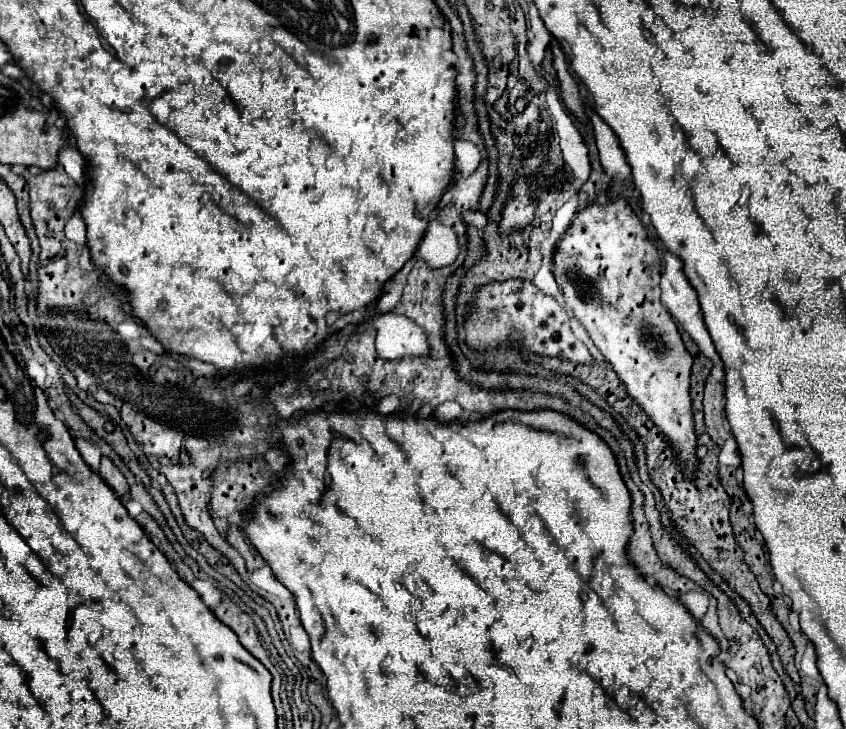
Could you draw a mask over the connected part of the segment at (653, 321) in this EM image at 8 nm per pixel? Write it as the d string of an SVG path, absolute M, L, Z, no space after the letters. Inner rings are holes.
M610 199L608 203L590 203L580 209L552 253L552 275L564 295L566 307L588 331L596 349L612 365L628 395L648 413L652 423L664 433L676 455L678 467L692 477L698 471L694 411L690 397L692 355L686 351L678 327L660 301L660 253L650 241L642 221L626 199Z

